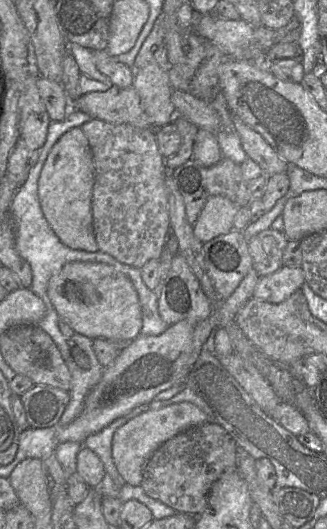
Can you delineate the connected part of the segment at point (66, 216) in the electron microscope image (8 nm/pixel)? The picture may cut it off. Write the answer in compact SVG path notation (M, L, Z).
M81 127L64 133L52 147L38 180L38 198L50 227L69 248L99 251L93 230L92 192L94 163L89 142Z

